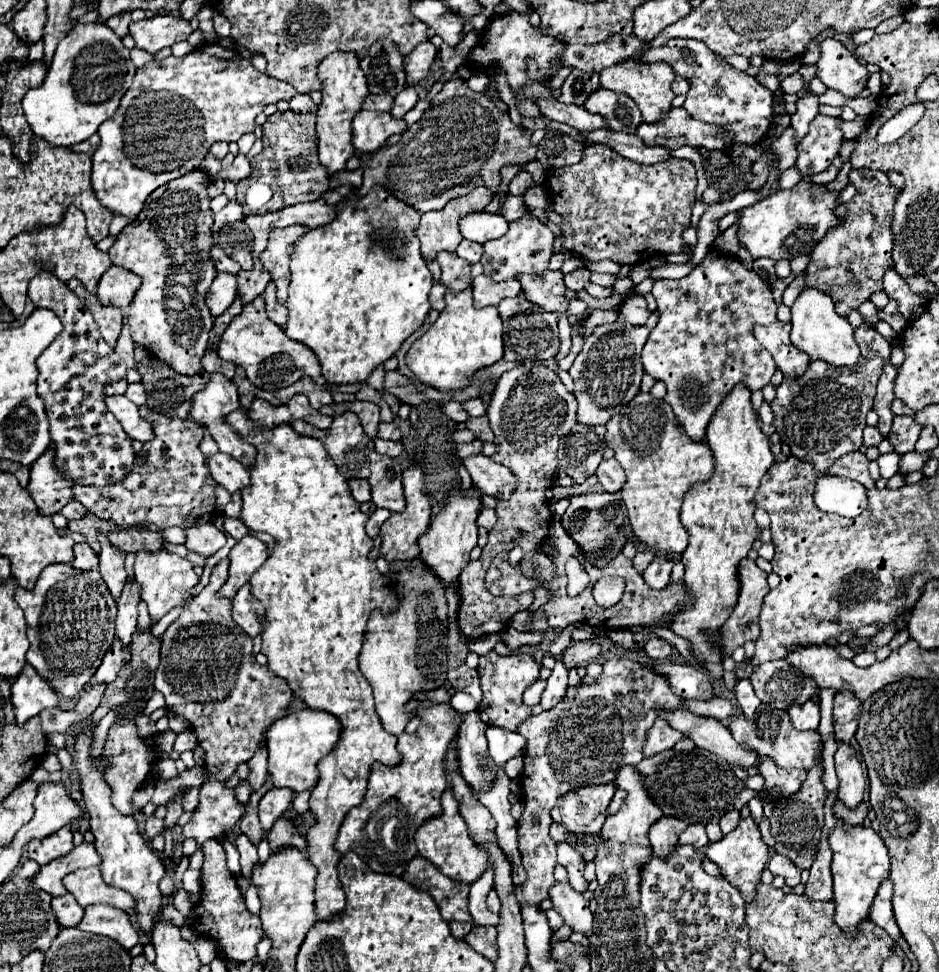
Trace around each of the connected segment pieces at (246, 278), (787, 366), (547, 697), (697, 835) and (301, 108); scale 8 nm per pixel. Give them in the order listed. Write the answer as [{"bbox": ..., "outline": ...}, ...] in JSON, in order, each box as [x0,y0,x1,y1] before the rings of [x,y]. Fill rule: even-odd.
[{"bbox":[237,260,271,304],"outline":[[[255,260],[253,270],[241,270],[237,274],[237,282],[239,282],[239,294],[243,298],[243,304],[251,302],[255,296],[263,294],[263,290],[267,288],[271,276],[267,274],[267,270],[261,266],[259,260]]]},{"bbox":[753,320,811,378],"outline":[[[775,320],[773,324],[767,324],[767,326],[755,324],[753,334],[763,344],[763,348],[767,348],[771,352],[777,368],[785,376],[795,378],[795,376],[801,376],[805,372],[805,368],[807,368],[807,364],[811,360],[809,360],[809,356],[805,352],[799,352],[791,344],[789,330],[791,330],[791,324],[789,322]]]},{"bbox":[541,660,567,710],"outline":[[[557,660],[555,668],[547,680],[547,688],[543,690],[543,696],[541,696],[543,710],[551,710],[563,698],[565,690],[567,690],[567,668],[561,660]]]},{"bbox":[679,824,709,848],"outline":[[[703,824],[687,826],[687,830],[679,836],[679,844],[693,844],[695,848],[703,848],[703,846],[707,846],[707,842],[709,842],[709,838],[707,838]]]},{"bbox":[291,94,317,112],"outline":[[[297,94],[291,98],[291,110],[293,112],[315,112],[317,104],[307,94]]]}]

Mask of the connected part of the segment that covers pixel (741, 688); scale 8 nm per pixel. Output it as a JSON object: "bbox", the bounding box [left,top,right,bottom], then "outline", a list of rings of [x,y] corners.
{"bbox":[733,680,761,718],"outline":[[[737,680],[735,688],[733,688],[733,694],[735,694],[735,698],[737,698],[737,702],[739,702],[743,714],[745,714],[747,718],[753,716],[755,710],[757,710],[757,706],[761,704],[761,700],[755,696],[755,692],[753,692],[753,688],[751,688],[751,682],[749,682],[749,680]]]}

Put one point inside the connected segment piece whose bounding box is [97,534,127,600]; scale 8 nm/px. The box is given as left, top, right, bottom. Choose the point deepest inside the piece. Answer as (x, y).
(111, 560)

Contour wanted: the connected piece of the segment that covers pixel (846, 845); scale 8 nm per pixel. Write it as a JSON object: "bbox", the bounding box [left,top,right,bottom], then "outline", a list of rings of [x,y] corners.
{"bbox":[829,820,889,934],"outline":[[[837,820],[829,834],[829,848],[833,850],[833,900],[835,900],[835,922],[849,934],[855,934],[857,924],[867,918],[871,902],[877,894],[879,884],[889,878],[889,854],[881,836],[873,828],[845,826]]]}

